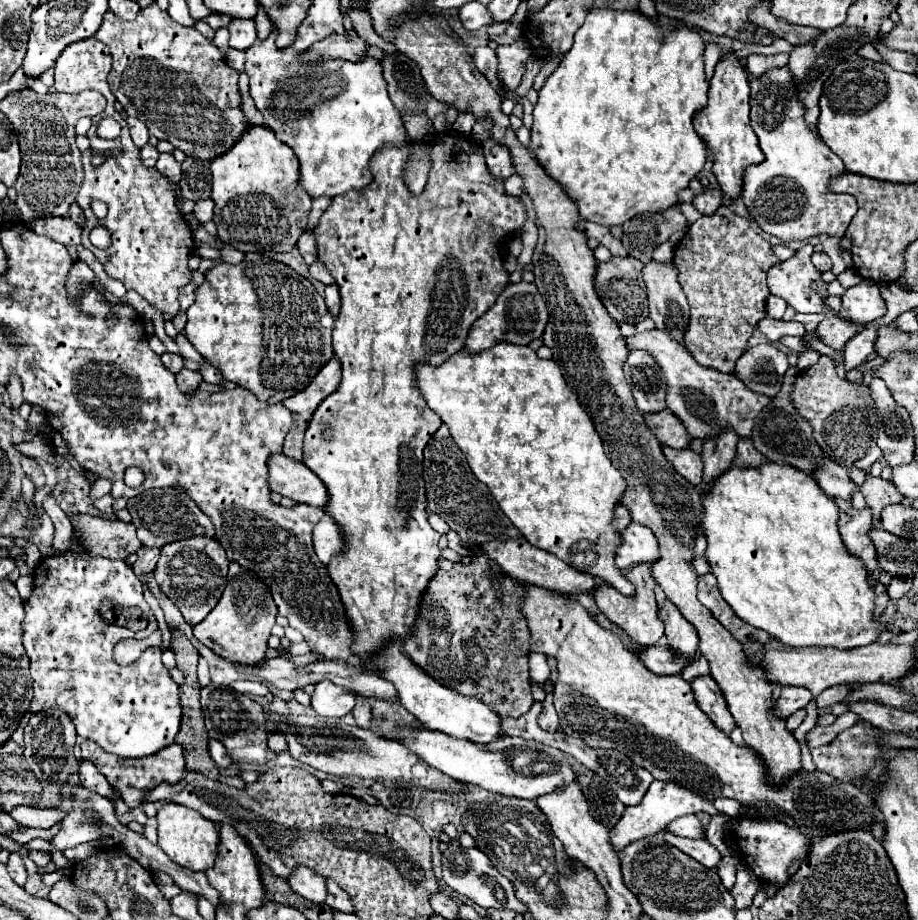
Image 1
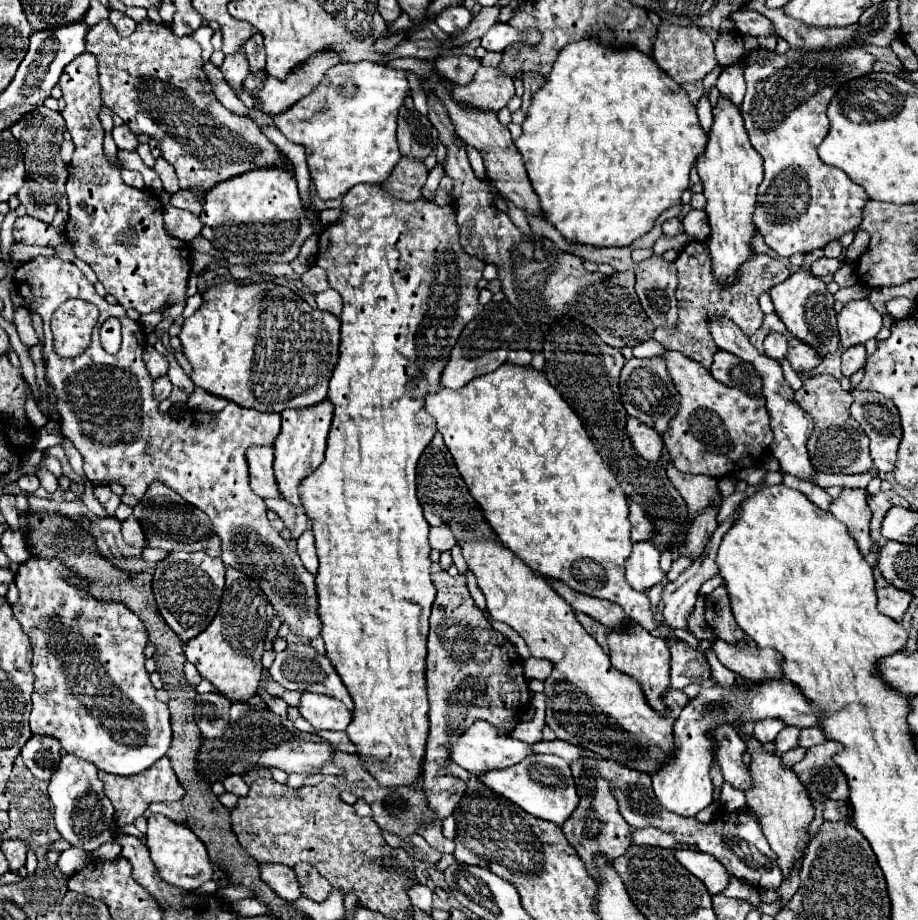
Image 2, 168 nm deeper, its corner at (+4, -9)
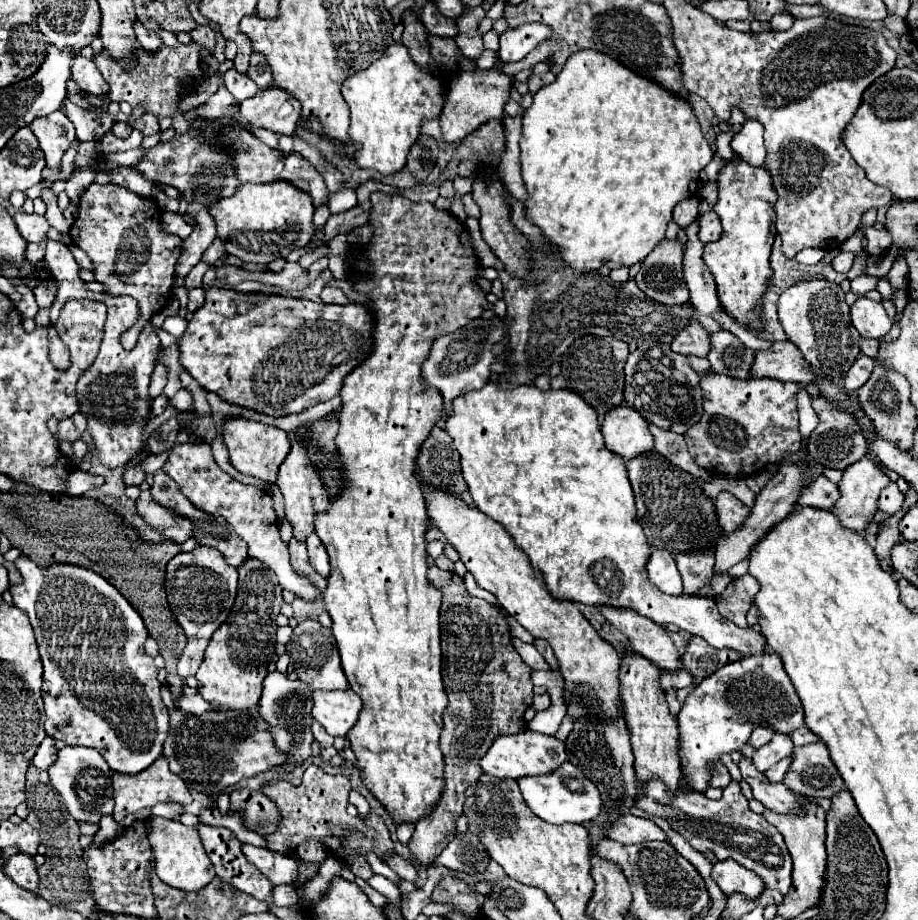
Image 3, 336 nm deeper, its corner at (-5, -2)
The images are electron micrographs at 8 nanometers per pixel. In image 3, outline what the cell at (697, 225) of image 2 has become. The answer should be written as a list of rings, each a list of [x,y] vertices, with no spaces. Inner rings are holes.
[[[715,211],[701,213],[699,219],[697,219],[697,223],[699,223],[699,239],[703,243],[719,239],[719,235],[721,235],[721,223],[719,223],[719,217],[715,215]]]

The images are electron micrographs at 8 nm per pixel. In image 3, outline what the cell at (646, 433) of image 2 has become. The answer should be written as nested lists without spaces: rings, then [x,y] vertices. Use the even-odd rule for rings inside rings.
[[[617,407],[605,415],[601,425],[607,449],[621,455],[625,461],[653,451],[655,439],[649,431],[649,421],[633,407]]]

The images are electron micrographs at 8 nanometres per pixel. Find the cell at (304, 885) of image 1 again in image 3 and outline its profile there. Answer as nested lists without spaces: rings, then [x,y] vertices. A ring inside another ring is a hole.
[[[243,845],[243,853],[247,861],[253,863],[271,881],[271,885],[291,885],[297,879],[299,861],[295,857],[253,845]]]

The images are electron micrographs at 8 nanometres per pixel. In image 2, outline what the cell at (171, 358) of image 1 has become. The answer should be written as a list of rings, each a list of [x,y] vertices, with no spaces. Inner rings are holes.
[[[162,376],[162,378],[158,378],[158,380],[154,382],[154,398],[156,398],[158,402],[166,400],[166,398],[170,396],[170,392],[172,392],[172,384],[170,384],[170,380],[168,380],[166,376]]]

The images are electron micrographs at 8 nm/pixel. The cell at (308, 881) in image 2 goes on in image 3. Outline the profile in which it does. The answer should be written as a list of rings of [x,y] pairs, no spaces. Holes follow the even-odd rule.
[[[307,841],[307,843],[301,843],[297,847],[297,859],[299,861],[305,861],[305,863],[315,863],[315,865],[323,865],[323,861],[327,859],[327,851],[321,843],[317,841]]]

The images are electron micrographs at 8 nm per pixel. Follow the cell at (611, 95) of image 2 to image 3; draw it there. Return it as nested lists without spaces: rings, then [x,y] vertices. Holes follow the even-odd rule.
[[[599,51],[573,53],[571,59],[567,59],[559,77],[553,83],[543,85],[535,93],[533,105],[523,113],[523,133],[521,133],[519,145],[521,145],[521,173],[529,195],[525,203],[527,219],[533,221],[549,241],[557,243],[563,251],[563,259],[573,269],[579,269],[579,271],[595,271],[601,267],[601,263],[615,269],[619,265],[633,265],[645,259],[653,251],[653,247],[659,241],[663,241],[665,227],[671,221],[673,207],[695,193],[699,185],[699,171],[713,159],[711,145],[703,137],[701,125],[689,101],[685,101],[679,95],[671,95],[671,91],[663,91],[659,83],[651,83],[651,79],[643,79],[641,75],[635,75],[631,69],[623,67],[623,63],[615,63],[615,59],[611,59],[609,55],[599,55]]]

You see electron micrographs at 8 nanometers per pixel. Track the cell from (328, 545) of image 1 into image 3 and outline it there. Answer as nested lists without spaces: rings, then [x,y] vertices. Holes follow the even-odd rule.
[[[315,531],[307,537],[307,551],[309,551],[309,563],[313,565],[313,569],[321,577],[327,577],[329,575],[329,557]]]

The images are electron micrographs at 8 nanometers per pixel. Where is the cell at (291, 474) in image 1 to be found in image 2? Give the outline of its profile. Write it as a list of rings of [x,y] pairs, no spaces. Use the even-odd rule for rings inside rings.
[[[250,446],[246,450],[246,462],[248,462],[250,488],[260,498],[278,498],[278,486],[274,482],[274,472],[272,472],[274,448],[272,446]]]

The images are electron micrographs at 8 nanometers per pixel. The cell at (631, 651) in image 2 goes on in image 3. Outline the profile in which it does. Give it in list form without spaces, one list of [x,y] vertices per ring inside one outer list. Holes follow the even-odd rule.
[[[627,651],[621,661],[621,695],[625,703],[625,721],[631,731],[631,745],[635,755],[635,771],[637,781],[643,783],[651,777],[661,777],[669,791],[675,791],[681,781],[681,767],[677,755],[677,719],[671,715],[665,699],[665,689],[659,683],[659,677],[665,671],[659,671],[655,663],[647,661],[643,655],[635,655],[635,651]]]

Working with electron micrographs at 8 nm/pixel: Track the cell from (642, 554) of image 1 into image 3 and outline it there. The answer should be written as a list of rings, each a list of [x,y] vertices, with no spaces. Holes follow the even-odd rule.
[[[655,549],[647,561],[647,575],[649,581],[665,593],[683,593],[681,575],[677,571],[675,557],[671,555],[671,551]]]

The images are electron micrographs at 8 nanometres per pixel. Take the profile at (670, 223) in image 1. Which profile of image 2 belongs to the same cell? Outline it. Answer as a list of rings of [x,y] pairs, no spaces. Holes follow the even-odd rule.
[[[670,218],[670,220],[666,220],[666,222],[662,224],[662,228],[664,228],[664,234],[666,234],[666,236],[678,236],[678,234],[684,232],[682,222],[680,222],[678,218]]]

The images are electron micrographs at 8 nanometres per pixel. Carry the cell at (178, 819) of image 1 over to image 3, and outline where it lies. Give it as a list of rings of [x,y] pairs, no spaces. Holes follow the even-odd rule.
[[[151,817],[149,823],[147,823],[147,837],[149,837],[149,843],[153,847],[153,853],[155,853],[155,869],[157,869],[157,875],[161,881],[165,881],[167,885],[175,887],[175,889],[181,889],[181,891],[199,891],[203,889],[205,885],[209,885],[213,879],[215,879],[215,869],[209,861],[209,855],[201,843],[201,837],[197,833],[195,827],[187,827],[179,821],[171,821],[171,819],[161,819],[157,823],[157,817]]]

